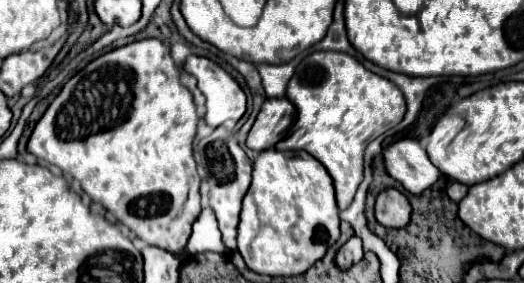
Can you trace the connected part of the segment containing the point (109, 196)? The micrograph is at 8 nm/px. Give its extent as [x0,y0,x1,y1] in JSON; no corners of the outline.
[28,39,200,257]

